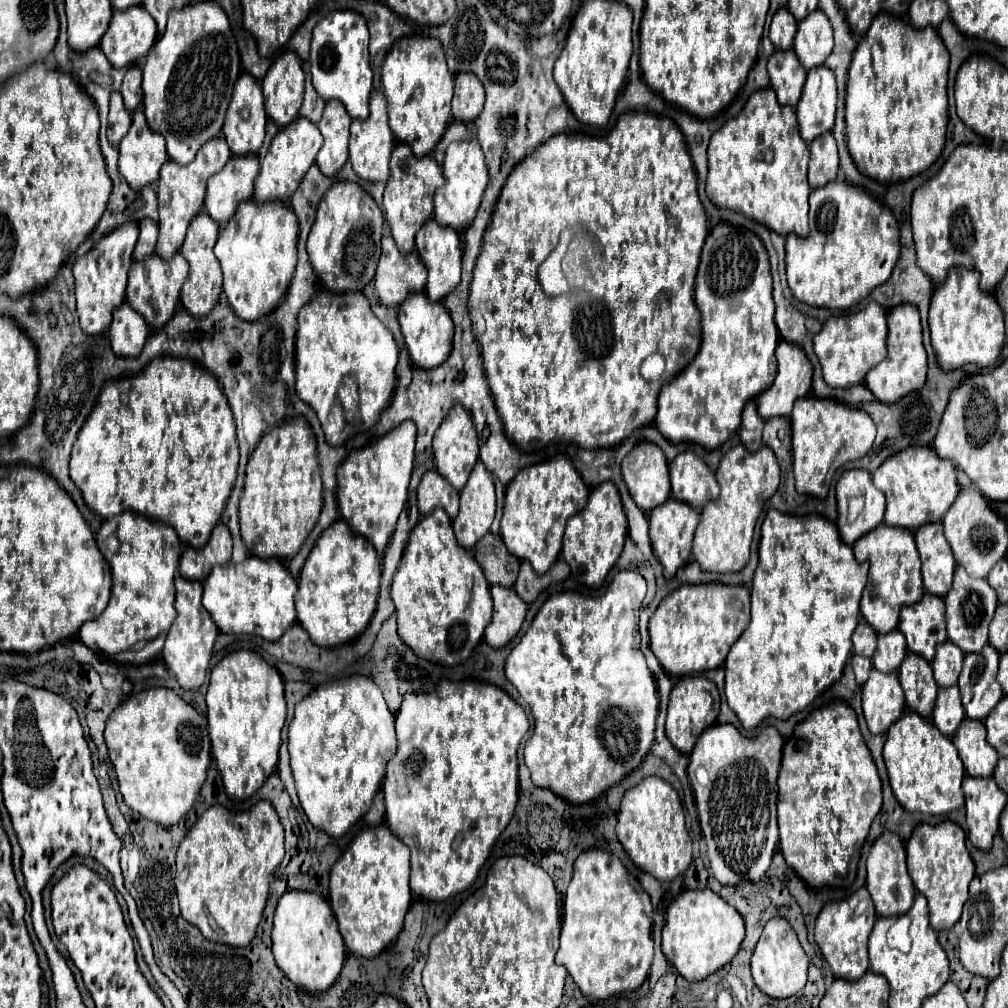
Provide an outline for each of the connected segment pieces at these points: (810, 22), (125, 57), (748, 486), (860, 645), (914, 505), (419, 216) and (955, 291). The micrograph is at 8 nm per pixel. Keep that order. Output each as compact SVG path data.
M815 10L799 22L793 52L805 70L817 68L833 50L833 28L821 10Z
M133 6L129 10L115 10L113 12L111 24L109 24L105 36L101 38L99 48L105 52L107 60L115 68L123 68L123 66L135 64L139 58L145 58L147 52L151 50L155 38L157 38L157 26L155 26L151 14L143 6Z
M737 444L721 458L715 474L721 486L721 496L701 510L701 522L693 540L693 558L705 572L729 574L743 570L749 560L755 522L763 510L763 504L775 494L779 486L781 468L771 448L763 446L753 454L747 452L743 444Z
M861 620L857 624L851 640L853 640L853 652L855 654L867 656L867 658L873 656L873 652L877 648L877 634L875 634L875 630L865 620Z
M929 446L901 450L887 458L873 474L873 484L885 494L885 524L915 532L925 522L939 522L959 494L957 470L951 460L941 460Z
M397 144L391 154L391 176L385 186L385 216L391 236L395 238L401 254L409 254L415 248L417 230L433 216L433 194L443 182L443 170L431 156L417 158L405 144Z
M953 268L947 280L935 288L933 302L929 308L929 328L931 344L937 354L937 364L941 370L959 370L965 364L991 366L1005 342L1003 312L993 294L979 288L977 270Z

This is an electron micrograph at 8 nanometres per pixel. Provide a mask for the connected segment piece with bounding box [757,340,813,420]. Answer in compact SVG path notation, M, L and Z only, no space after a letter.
M781 340L777 344L777 362L779 372L775 382L757 398L757 410L763 420L775 416L789 418L793 402L811 390L813 368L799 346Z

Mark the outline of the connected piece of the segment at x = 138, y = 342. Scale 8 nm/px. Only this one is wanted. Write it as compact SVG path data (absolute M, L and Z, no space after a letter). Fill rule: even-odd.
M123 302L113 312L113 322L109 326L109 338L115 354L137 358L149 336L149 326L141 314L137 314L127 302Z

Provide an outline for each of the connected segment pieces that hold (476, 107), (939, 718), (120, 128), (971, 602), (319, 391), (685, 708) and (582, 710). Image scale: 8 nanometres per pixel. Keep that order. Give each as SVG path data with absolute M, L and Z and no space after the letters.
M475 74L455 76L453 96L453 118L459 122L473 122L485 104L485 90Z
M957 686L939 688L937 704L935 704L935 710L933 710L935 726L945 736L953 736L957 726L963 722L963 718L965 718L965 710L963 710L963 704L961 704L959 688Z
M113 92L111 94L111 106L109 106L109 126L107 126L107 138L111 146L119 146L121 138L127 134L131 126L131 114L125 110L121 94Z
M957 566L953 586L945 596L947 604L947 636L953 644L957 644L965 654L979 652L987 644L987 628L997 608L997 594L983 578L973 578L965 572L963 566Z
M323 290L301 308L295 340L295 392L305 404L315 410L325 440L331 446L341 446L353 434L367 432L379 422L381 410L389 404L395 390L395 366L397 344L393 340L393 334L371 312L369 300L361 292L343 296Z
M685 676L681 678L675 688L673 694L669 698L669 710L667 710L667 738L671 740L673 746L677 746L677 750L681 750L683 754L691 754L699 734L713 726L717 720L717 712L719 712L719 692L715 688L715 684L703 676Z
M621 570L599 598L571 592L557 594L541 606L533 624L507 658L505 674L535 716L535 730L525 746L531 780L571 804L591 802L621 782L641 764L653 744L659 698L655 678L639 650L637 632L645 592L647 582L639 572Z

